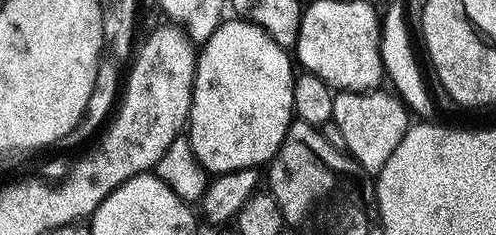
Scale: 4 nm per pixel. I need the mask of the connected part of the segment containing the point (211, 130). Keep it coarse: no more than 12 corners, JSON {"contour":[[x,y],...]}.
{"contour":[[226,18],[197,55],[187,147],[206,172],[272,160],[294,60]]}

